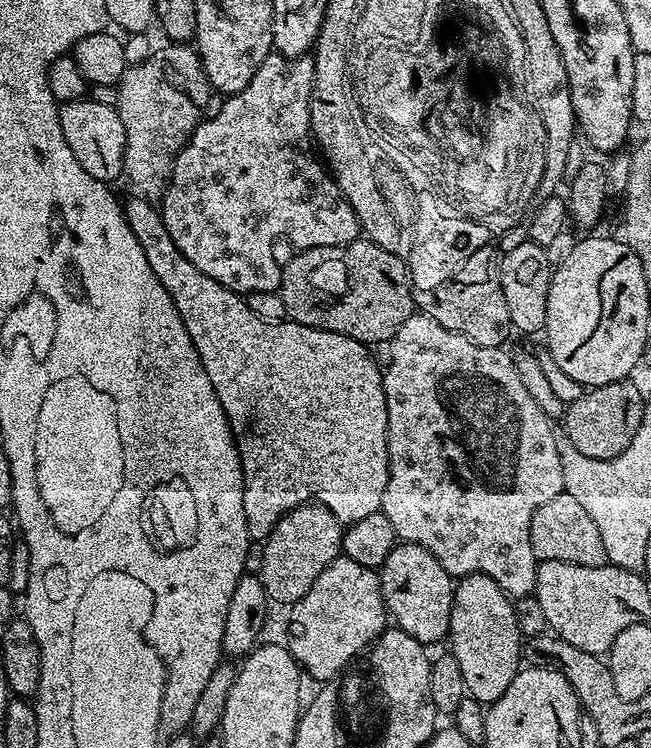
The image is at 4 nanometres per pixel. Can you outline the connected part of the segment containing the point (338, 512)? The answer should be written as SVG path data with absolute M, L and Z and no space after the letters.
M135 194L129 195L129 200L123 201L122 207L126 222L130 222L130 230L134 230L134 238L138 238L138 246L142 246L142 250L146 254L146 262L150 262L150 270L154 270L154 278L158 278L158 282L162 282L162 286L166 286L166 294L170 294L170 298L174 302L174 306L178 310L178 314L182 318L182 322L186 326L186 334L190 334L190 342L194 342L194 350L198 350L198 358L202 362L202 366L206 370L206 374L210 378L210 386L214 386L214 394L218 394L218 402L222 402L222 410L226 414L228 424L232 428L232 436L236 440L236 449L240 455L240 465L242 466L242 474L244 475L244 509L246 510L246 518L248 519L248 534L253 541L263 542L267 540L268 535L272 532L272 527L279 522L291 508L296 508L300 504L315 502L326 506L326 510L330 510L330 514L334 514L334 518L338 518L341 526L347 526L358 522L358 518L367 518L370 514L380 511L380 503L382 502L382 494L386 490L386 482L388 481L388 415L386 414L386 394L384 393L384 373L381 365L376 365L376 360L371 356L369 345L358 342L354 338L346 338L342 334L334 334L327 332L321 328L311 328L305 324L297 324L295 320L287 319L278 324L270 322L262 322L262 318L255 316L249 310L245 297L237 292L230 291L226 286L222 286L218 282L214 282L214 278L210 278L206 274L202 274L202 270L198 270L198 266L194 266L194 262L190 262L180 253L178 246L174 246L174 238L170 238L170 234L164 225L164 218L161 209L157 207L153 201L145 200L142 196Z

